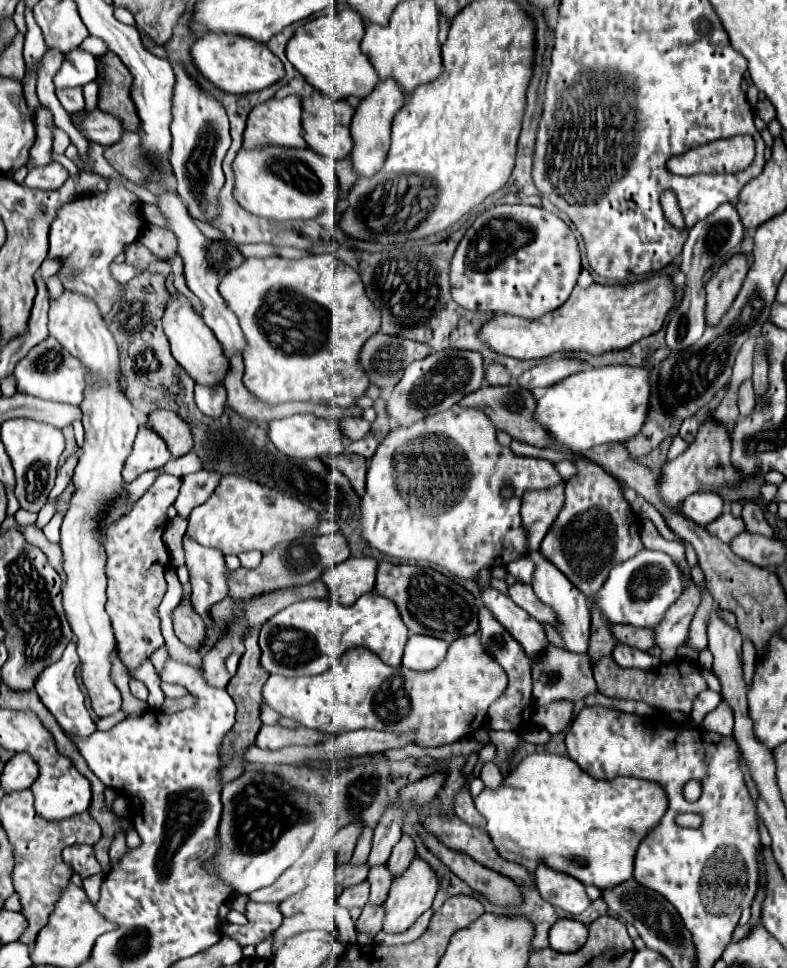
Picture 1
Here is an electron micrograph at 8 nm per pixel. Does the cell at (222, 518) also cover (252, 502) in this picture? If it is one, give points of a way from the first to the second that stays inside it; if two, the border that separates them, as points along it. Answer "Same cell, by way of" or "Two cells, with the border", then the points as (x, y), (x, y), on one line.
Same cell, by way of (236, 506)

